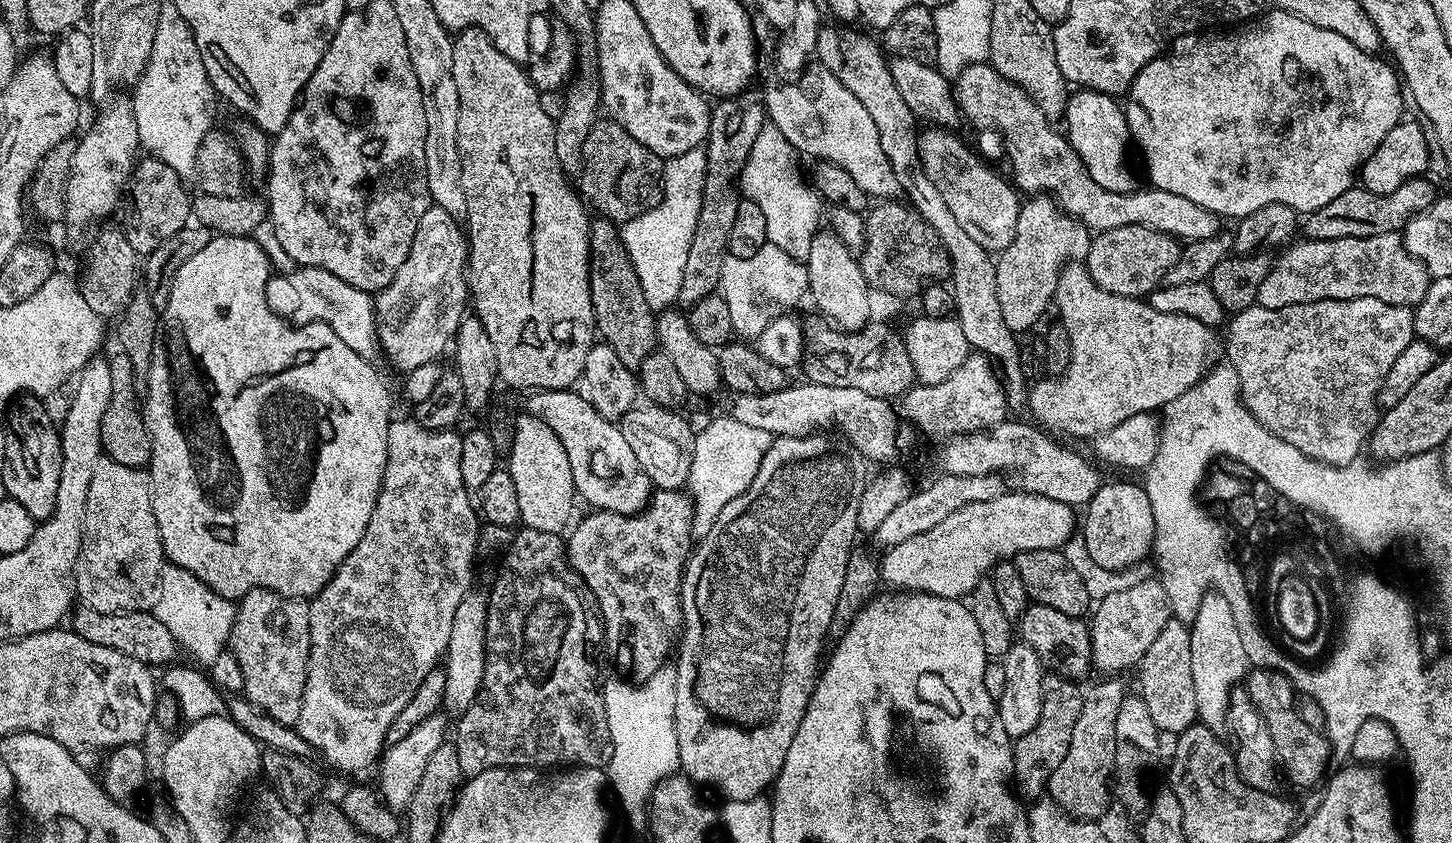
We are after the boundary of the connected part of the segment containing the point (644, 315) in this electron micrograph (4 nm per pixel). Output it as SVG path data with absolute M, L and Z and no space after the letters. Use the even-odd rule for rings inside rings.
M596 218L588 225L588 282L599 339L612 347L614 354L618 354L618 359L626 367L639 370L642 362L646 362L649 354L657 351L658 348L656 338L657 313L646 302L646 294L642 294L638 274L634 274L630 254L626 254L626 246L620 237L620 228L610 220Z

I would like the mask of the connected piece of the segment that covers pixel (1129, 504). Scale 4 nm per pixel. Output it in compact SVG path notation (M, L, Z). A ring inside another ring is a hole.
M1101 483L1083 512L1082 533L1087 549L1094 561L1104 566L1106 571L1135 568L1149 559L1154 542L1154 510L1146 490L1139 483Z

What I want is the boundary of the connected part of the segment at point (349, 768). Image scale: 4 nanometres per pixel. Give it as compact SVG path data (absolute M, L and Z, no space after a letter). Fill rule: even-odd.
M414 418L408 420L393 419L388 426L388 457L386 470L382 478L382 486L378 494L378 502L374 506L374 514L370 514L370 526L366 526L366 534L362 534L362 542L350 550L350 554L338 566L332 580L317 596L311 597L310 610L310 658L308 673L302 694L302 710L298 714L295 729L298 735L309 743L317 753L321 752L340 772L364 772L375 765L386 745L386 730L390 730L390 722L414 698L414 690L422 683L422 678L430 674L432 668L441 663L444 651L450 642L450 626L454 622L454 610L458 610L458 602L473 587L472 559L478 556L481 521L474 507L473 497L462 482L462 442L461 433L456 430L439 432L426 430Z

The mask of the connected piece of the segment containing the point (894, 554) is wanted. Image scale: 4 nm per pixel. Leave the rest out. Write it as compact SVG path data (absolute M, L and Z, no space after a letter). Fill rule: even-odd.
M1019 490L1001 491L1000 496L991 498L989 501L984 502L970 502L969 505L964 505L960 509L954 511L948 518L943 518L942 522L939 522L936 526L926 530L925 533L915 534L914 537L906 539L900 545L894 545L889 547L883 554L880 560L880 579L886 585L889 584L889 589L892 590L907 590L908 592L925 592L931 596L937 596L938 598L948 598L950 600L958 600L961 598L971 597L973 590L976 588L978 582L989 575L990 569L996 565L997 562L1014 558L1019 552L1025 552L1026 550L1050 550L1055 548L1057 550L1063 549L1068 540L1071 539L1073 533L1078 528L1078 516L1074 513L1073 505L1063 504L1058 502L1054 498L1046 498L1045 496L1039 496L1033 492L1021 492Z

